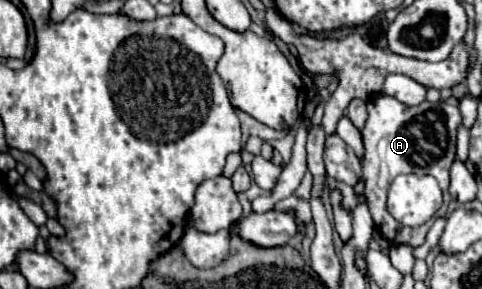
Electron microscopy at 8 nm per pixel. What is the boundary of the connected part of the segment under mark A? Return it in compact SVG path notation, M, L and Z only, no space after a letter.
M378 94L374 100L368 100L368 118L366 126L362 130L364 140L364 162L362 162L362 174L366 180L366 204L370 208L372 220L378 228L378 232L390 242L390 244L412 244L420 246L426 240L426 234L432 226L432 222L426 222L420 228L408 228L404 224L398 224L388 212L386 212L386 188L390 186L390 180L398 174L430 174L438 180L442 192L444 192L444 204L438 210L438 216L444 216L450 194L448 194L448 170L456 156L456 130L462 122L460 110L456 106L450 106L446 102L422 102L418 106L404 106L394 96Z

